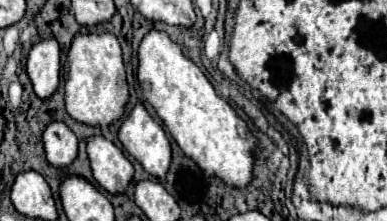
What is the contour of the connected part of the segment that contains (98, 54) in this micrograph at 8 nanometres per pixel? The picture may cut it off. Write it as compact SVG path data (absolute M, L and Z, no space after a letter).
M77 33L67 51L67 73L63 77L65 109L79 123L109 125L123 115L129 99L125 65L119 41L113 33Z

